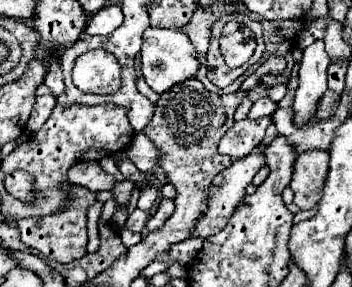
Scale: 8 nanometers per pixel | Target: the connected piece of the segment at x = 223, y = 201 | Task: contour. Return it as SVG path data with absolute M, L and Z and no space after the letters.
M255 148L249 156L235 160L227 170L215 176L211 186L211 208L203 218L199 218L193 236L207 238L223 228L231 218L231 212L239 206L239 200L243 200L247 184L251 184L261 166L265 166L265 154L261 148Z

